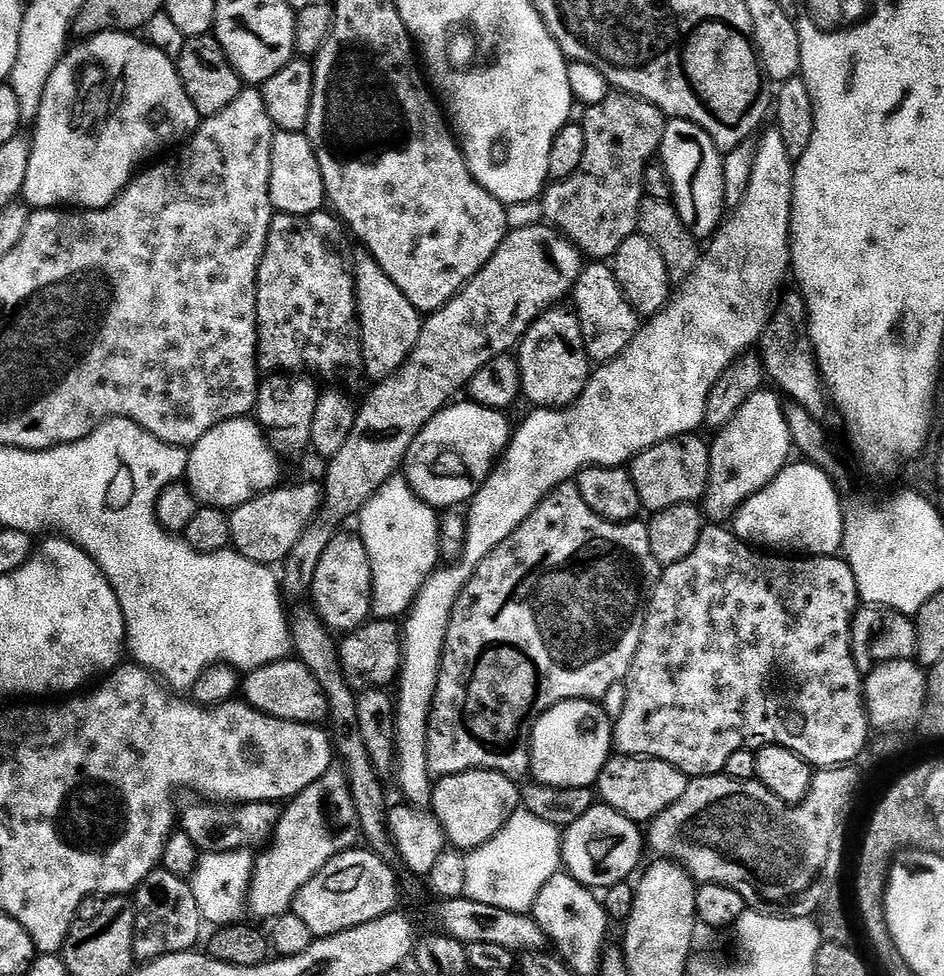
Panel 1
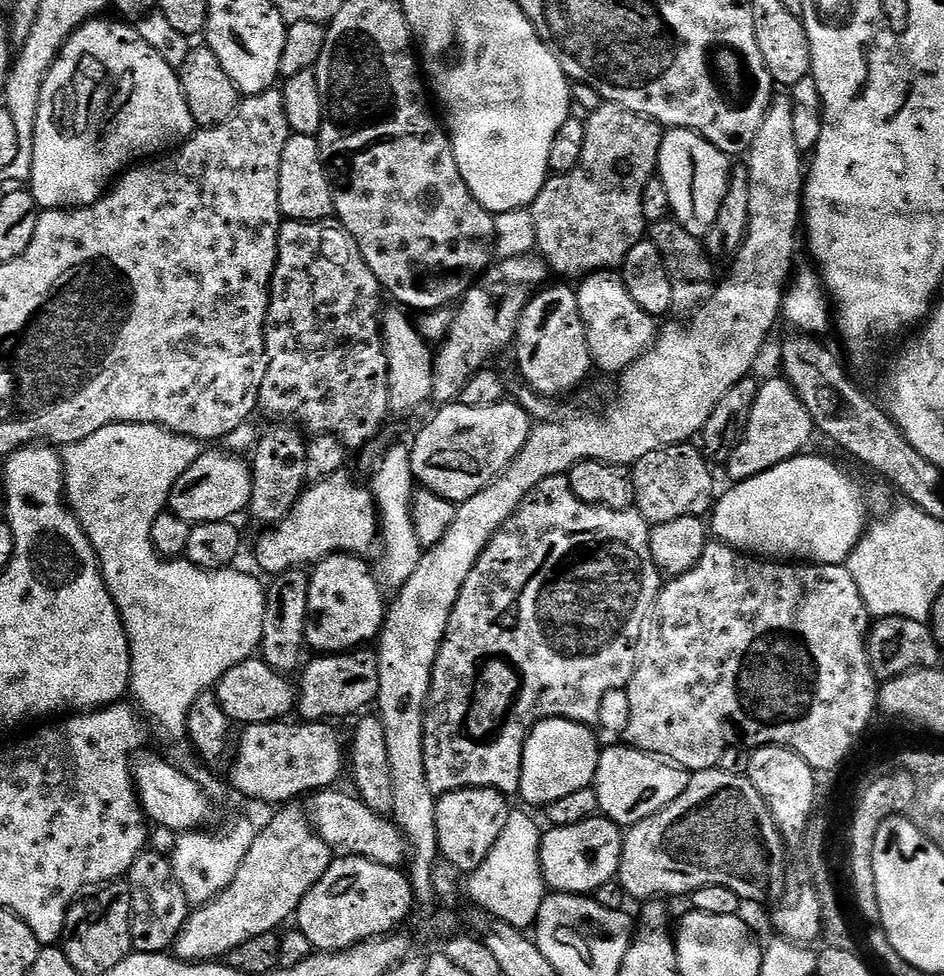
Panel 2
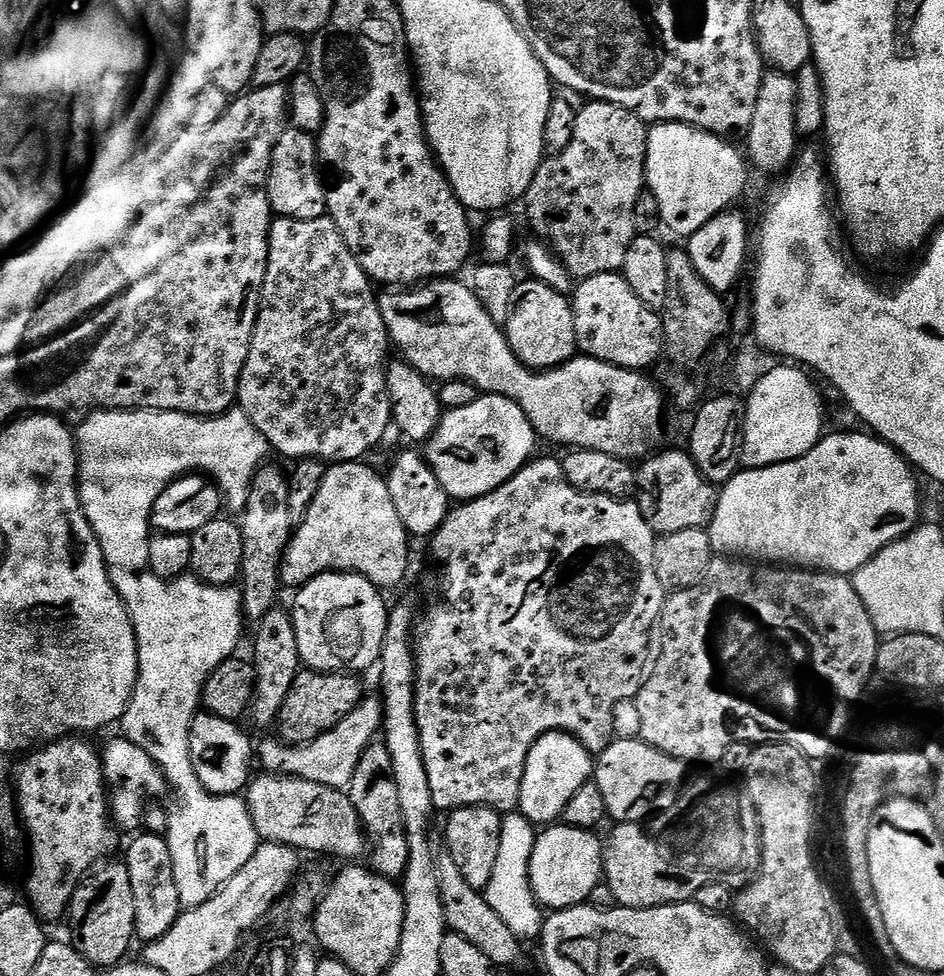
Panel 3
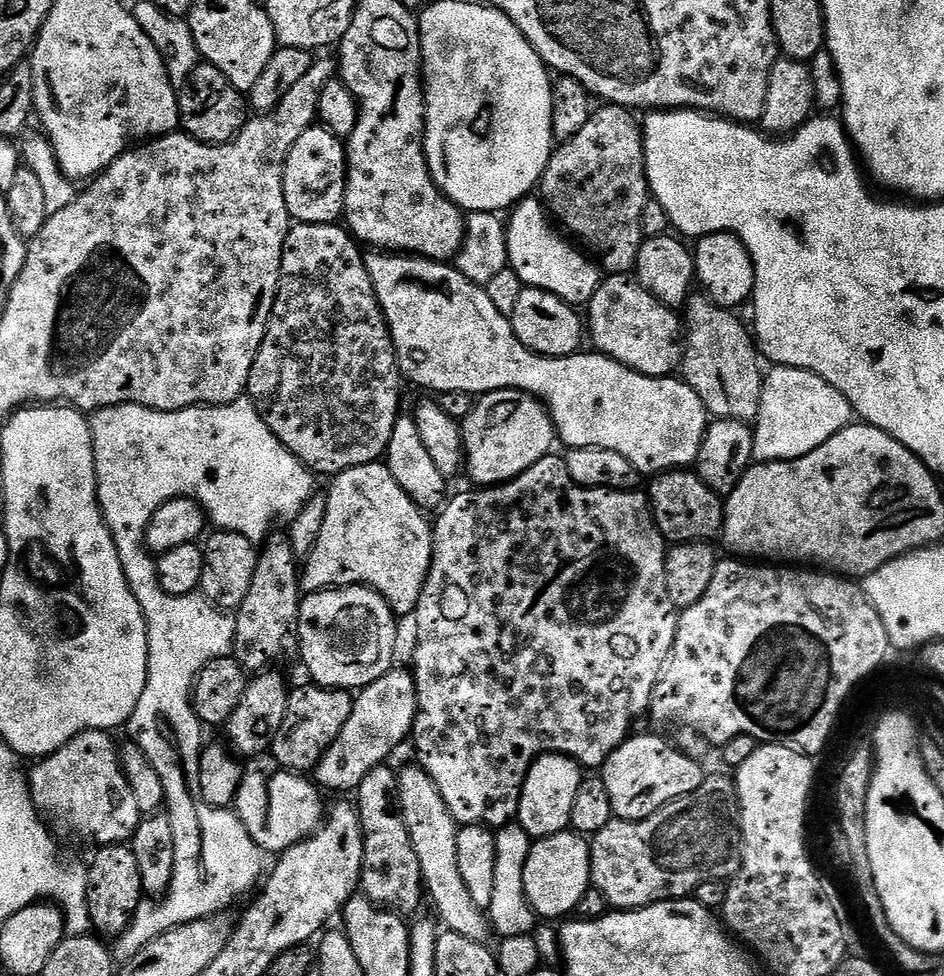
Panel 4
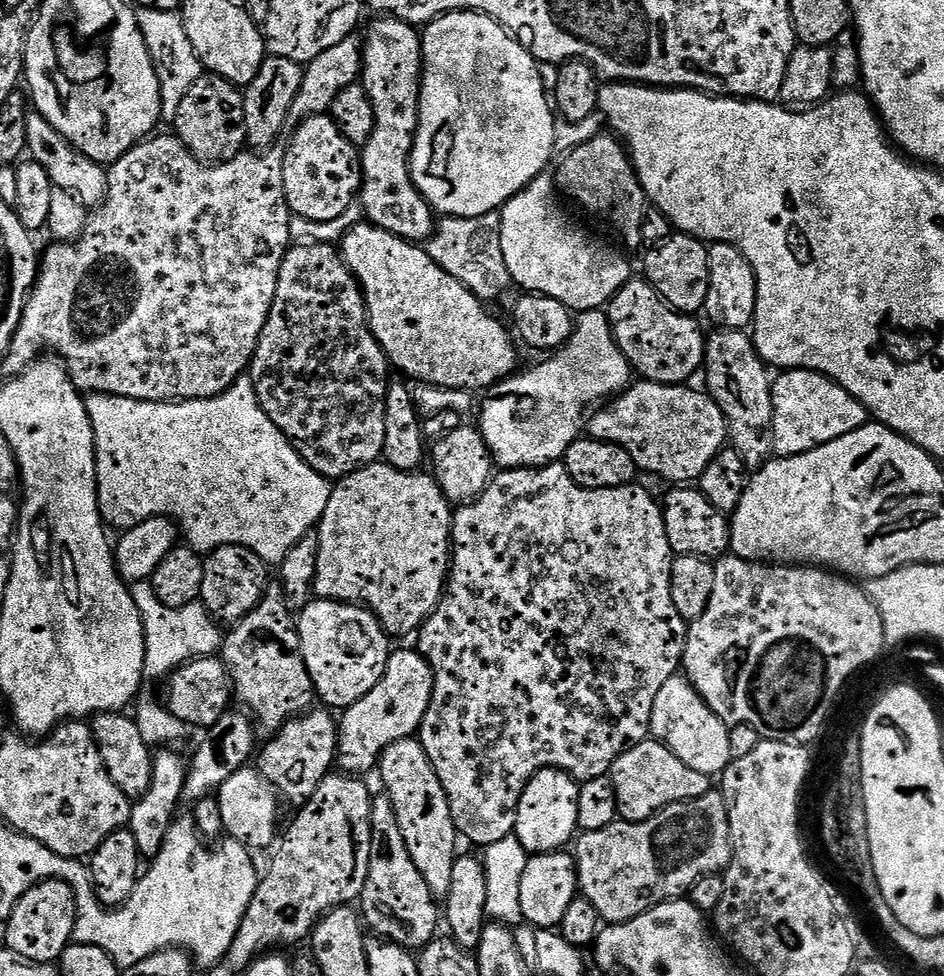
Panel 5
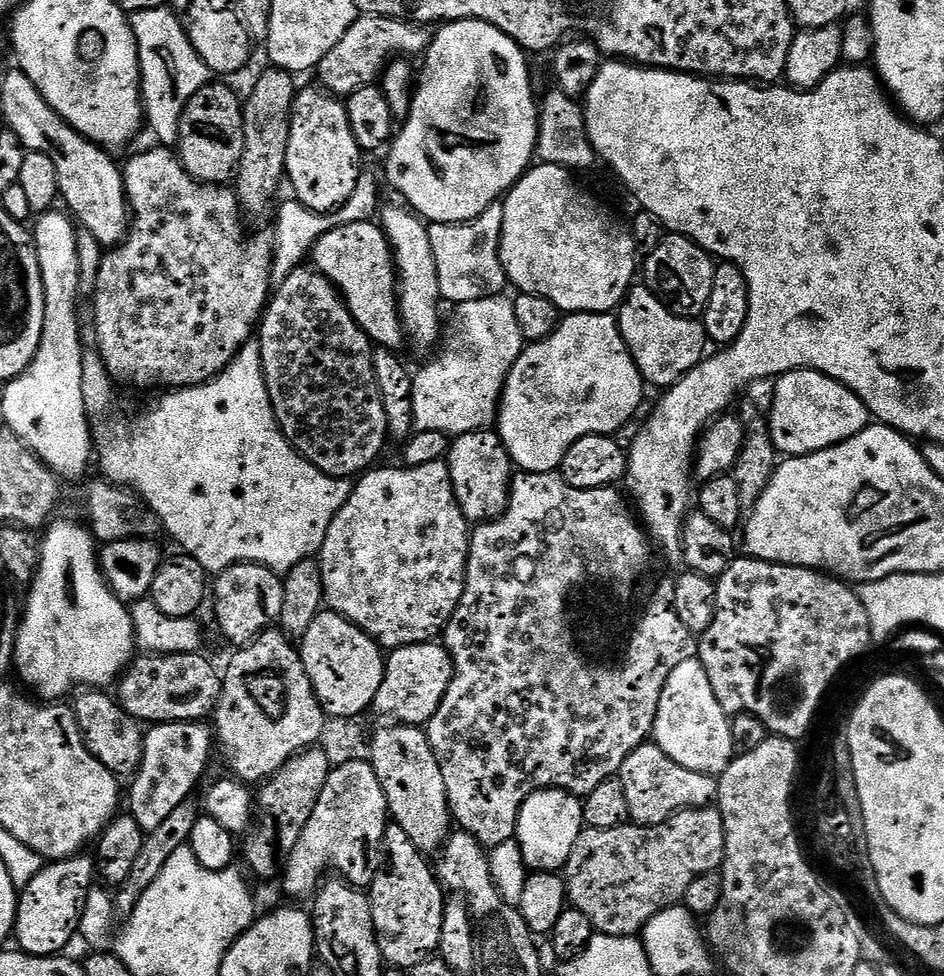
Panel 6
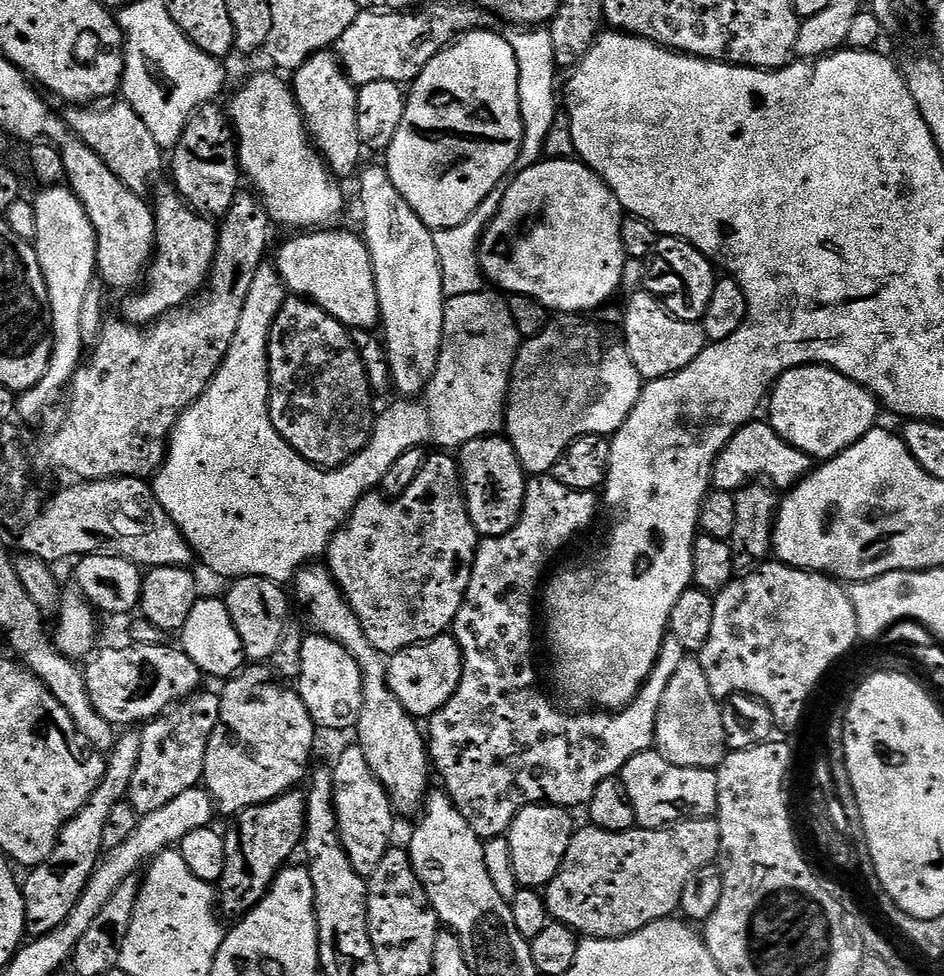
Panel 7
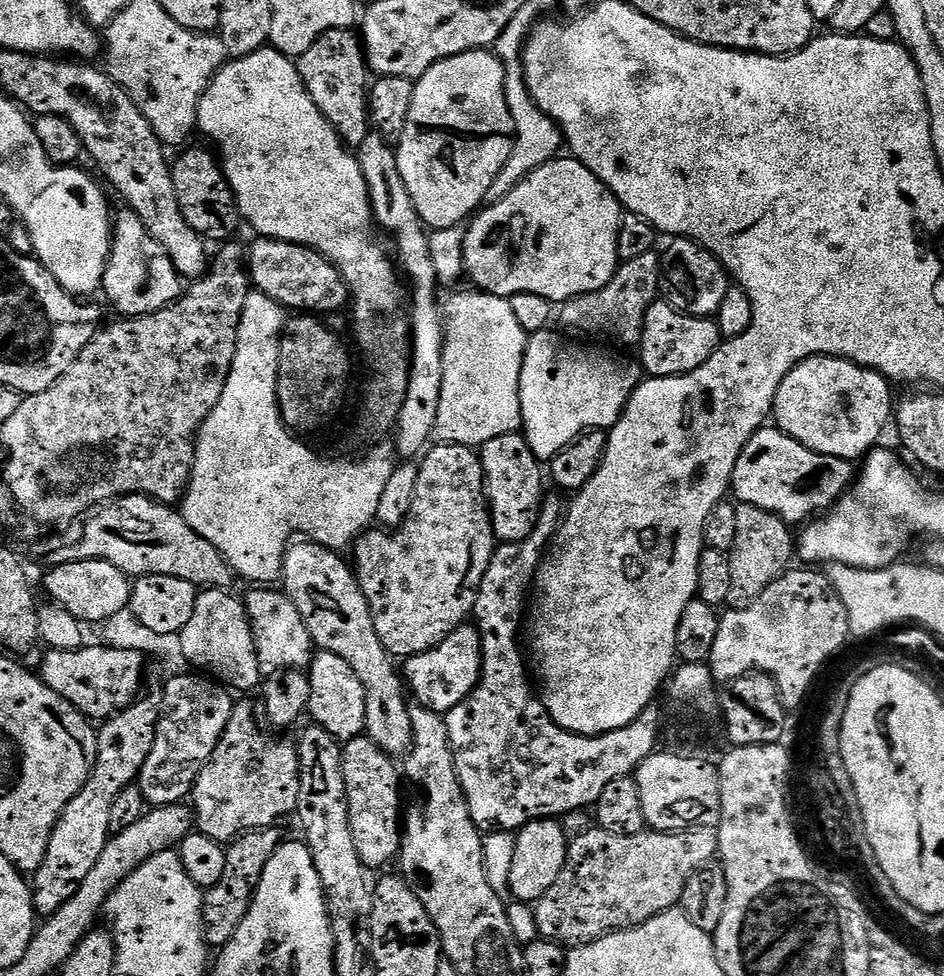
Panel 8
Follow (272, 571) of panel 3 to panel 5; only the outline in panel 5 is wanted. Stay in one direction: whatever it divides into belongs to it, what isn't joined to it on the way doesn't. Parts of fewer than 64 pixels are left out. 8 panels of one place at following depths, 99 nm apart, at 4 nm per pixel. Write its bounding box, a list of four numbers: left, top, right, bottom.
[222,582,314,734]

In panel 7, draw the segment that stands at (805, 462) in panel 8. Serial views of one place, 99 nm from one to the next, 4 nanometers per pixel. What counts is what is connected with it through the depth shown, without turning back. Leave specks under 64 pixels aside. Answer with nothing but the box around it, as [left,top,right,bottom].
[712,423,813,494]

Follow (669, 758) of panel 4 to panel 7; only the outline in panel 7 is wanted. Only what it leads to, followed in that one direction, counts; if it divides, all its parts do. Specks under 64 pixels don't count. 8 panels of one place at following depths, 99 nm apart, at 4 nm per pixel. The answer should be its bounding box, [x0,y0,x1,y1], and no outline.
[620,751,718,828]

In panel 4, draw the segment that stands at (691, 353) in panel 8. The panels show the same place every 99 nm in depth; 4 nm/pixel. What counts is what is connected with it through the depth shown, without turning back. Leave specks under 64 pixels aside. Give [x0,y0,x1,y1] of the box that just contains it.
[586,274,682,376]

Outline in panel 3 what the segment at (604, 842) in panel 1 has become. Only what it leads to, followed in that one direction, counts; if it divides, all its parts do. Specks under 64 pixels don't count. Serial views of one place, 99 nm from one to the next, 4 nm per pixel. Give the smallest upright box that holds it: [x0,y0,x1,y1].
[530,822,604,910]

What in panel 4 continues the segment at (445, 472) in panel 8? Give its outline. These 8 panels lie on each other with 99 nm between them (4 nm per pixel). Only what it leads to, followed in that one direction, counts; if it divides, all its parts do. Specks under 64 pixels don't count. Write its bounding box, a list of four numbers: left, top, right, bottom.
[300,462,432,617]

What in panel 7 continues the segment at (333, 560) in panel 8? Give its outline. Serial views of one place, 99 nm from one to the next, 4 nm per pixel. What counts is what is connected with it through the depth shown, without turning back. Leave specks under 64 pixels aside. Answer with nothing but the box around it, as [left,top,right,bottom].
[294,562,430,818]

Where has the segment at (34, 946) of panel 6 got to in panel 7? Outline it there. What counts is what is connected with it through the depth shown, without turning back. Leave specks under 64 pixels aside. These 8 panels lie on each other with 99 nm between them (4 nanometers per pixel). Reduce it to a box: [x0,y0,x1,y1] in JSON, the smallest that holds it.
[23,730,142,938]

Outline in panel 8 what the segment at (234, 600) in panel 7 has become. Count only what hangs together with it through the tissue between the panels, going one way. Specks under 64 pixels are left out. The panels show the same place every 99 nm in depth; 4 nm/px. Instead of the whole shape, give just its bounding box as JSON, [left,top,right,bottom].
[242,586,317,677]

